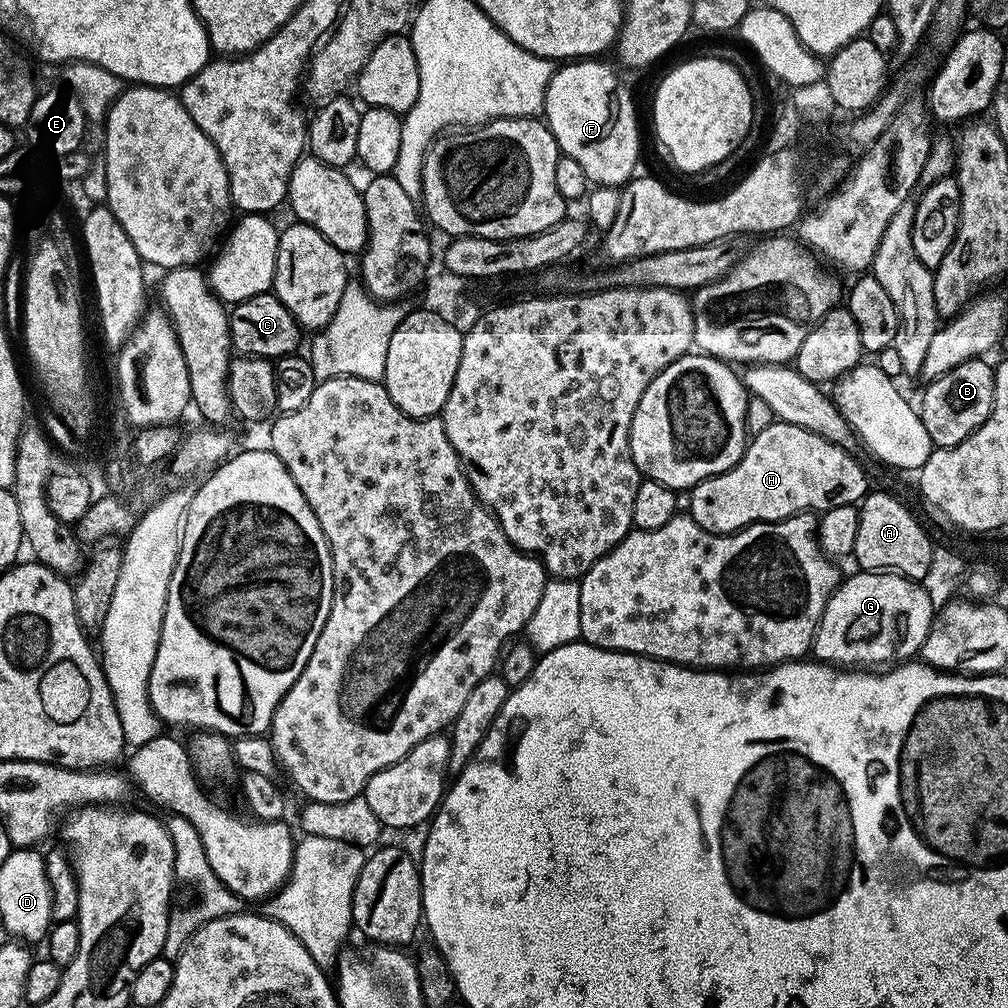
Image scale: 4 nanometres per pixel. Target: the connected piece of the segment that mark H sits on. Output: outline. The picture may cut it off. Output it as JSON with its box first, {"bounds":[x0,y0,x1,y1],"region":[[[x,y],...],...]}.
{"bounds":[687,422,870,534],"region":[[[774,422],[749,439],[742,458],[733,468],[706,478],[690,489],[689,496],[692,497],[688,500],[687,511],[692,520],[698,522],[698,526],[702,526],[707,532],[731,534],[750,524],[785,520],[788,516],[797,516],[799,512],[819,514],[834,506],[859,505],[868,495],[870,485],[863,466],[852,455],[851,451],[831,444],[826,438],[810,430],[802,430],[802,426]]]}

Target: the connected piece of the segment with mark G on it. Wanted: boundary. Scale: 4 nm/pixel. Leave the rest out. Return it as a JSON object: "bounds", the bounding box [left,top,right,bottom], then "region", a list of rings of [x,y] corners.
{"bounds":[811,571,934,670],"region":[[[857,571],[857,576],[841,579],[826,602],[826,610],[812,639],[811,655],[819,663],[834,664],[849,670],[861,666],[884,666],[889,662],[904,662],[919,653],[926,634],[932,628],[934,605],[920,582],[897,576],[895,572]]]}

